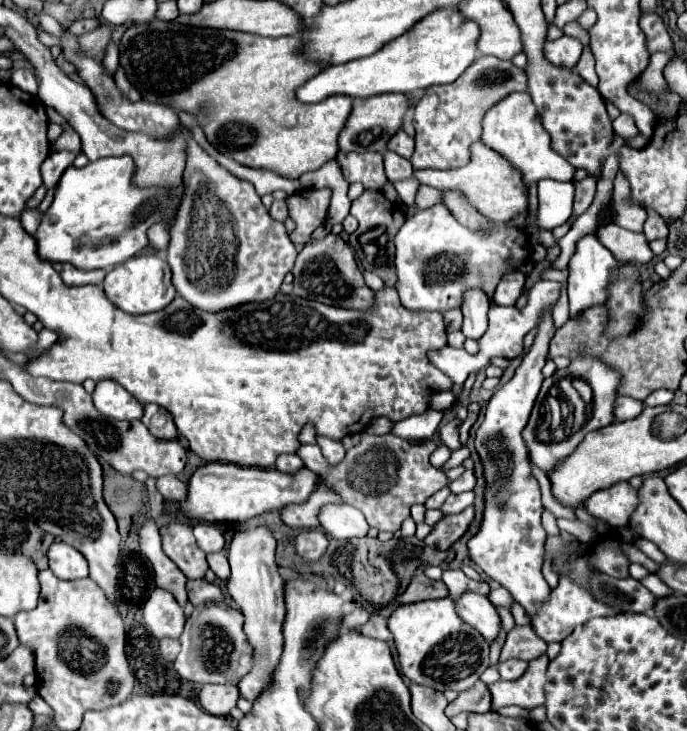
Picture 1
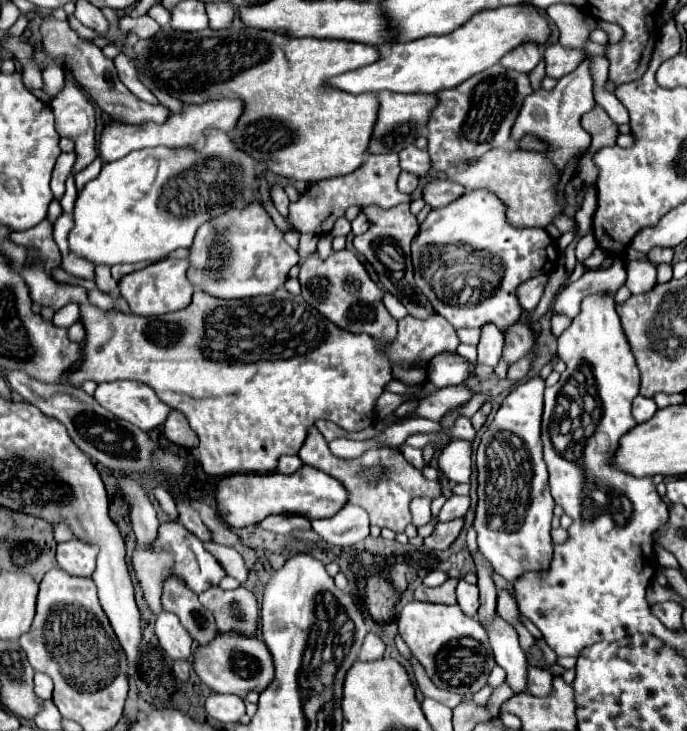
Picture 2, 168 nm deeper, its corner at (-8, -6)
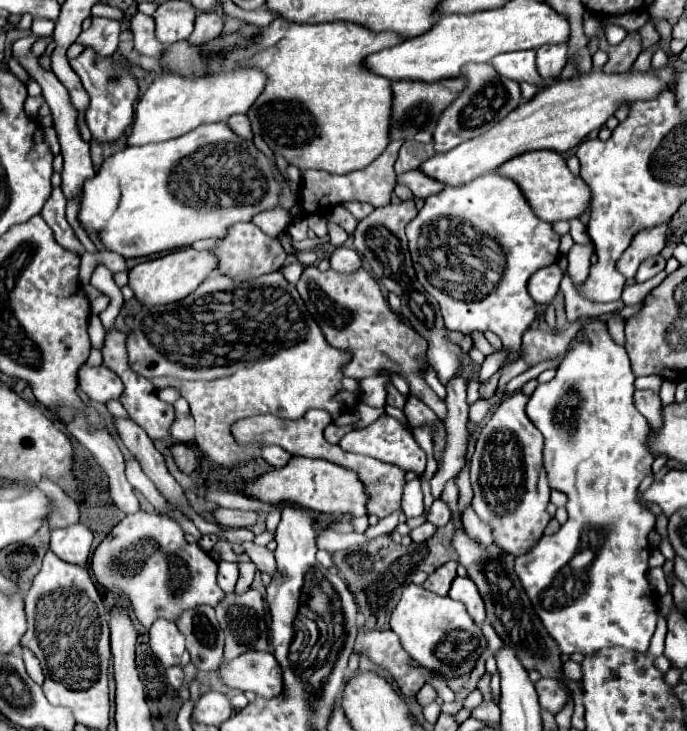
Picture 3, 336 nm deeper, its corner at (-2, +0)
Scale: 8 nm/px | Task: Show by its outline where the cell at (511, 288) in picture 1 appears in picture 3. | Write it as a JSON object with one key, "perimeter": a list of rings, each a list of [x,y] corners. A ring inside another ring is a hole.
{"perimeter":[[[552,263],[548,267],[538,269],[530,281],[528,281],[528,291],[532,295],[532,299],[538,305],[546,305],[554,299],[554,295],[560,289],[560,281],[562,281],[562,269],[558,263]]]}

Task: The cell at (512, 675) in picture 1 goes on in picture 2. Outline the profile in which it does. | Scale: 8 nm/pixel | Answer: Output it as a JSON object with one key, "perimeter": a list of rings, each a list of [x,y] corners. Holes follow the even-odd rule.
{"perimeter":[[[538,667],[528,669],[528,693],[530,695],[548,695],[550,683],[552,683],[552,673],[538,669]]]}

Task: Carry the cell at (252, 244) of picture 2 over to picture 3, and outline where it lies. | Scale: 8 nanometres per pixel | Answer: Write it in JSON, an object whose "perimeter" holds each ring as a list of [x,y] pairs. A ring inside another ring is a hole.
{"perimeter":[[[236,223],[228,229],[228,235],[222,239],[220,247],[214,249],[218,255],[218,269],[224,275],[230,275],[232,279],[244,281],[244,279],[254,279],[264,273],[278,271],[286,259],[286,251],[282,243],[274,237],[264,235],[254,223]]]}

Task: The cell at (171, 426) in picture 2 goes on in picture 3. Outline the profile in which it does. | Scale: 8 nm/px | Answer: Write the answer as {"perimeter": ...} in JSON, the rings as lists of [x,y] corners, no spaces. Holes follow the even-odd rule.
{"perimeter":[[[178,399],[174,403],[176,419],[172,423],[172,437],[182,443],[194,441],[194,417],[190,417],[190,407],[184,399]]]}

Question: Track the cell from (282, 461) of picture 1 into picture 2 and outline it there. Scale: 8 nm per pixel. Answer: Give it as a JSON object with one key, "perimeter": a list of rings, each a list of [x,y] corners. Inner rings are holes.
{"perimeter":[[[284,455],[284,457],[280,457],[280,461],[278,461],[278,471],[284,473],[284,475],[292,475],[292,473],[296,473],[300,467],[302,467],[300,457],[288,457],[288,455]]]}

